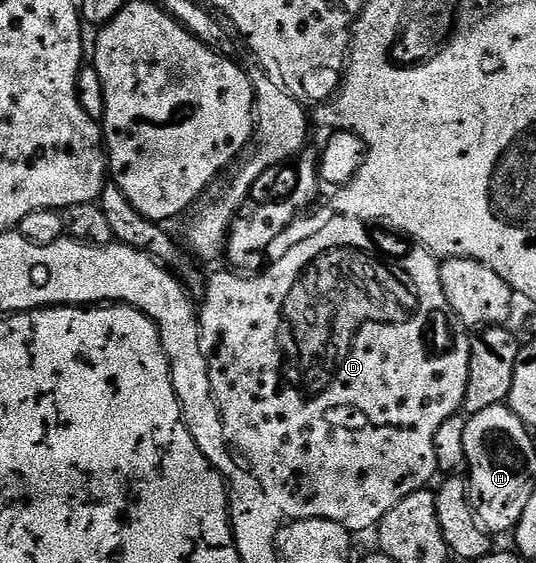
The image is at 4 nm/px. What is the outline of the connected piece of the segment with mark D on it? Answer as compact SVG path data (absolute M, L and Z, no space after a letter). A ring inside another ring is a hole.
M340 214L334 215L334 217L334 220L327 221L318 232L313 232L310 236L303 237L298 244L291 245L266 272L261 272L258 276L245 276L249 274L242 274L237 270L228 270L229 272L215 273L210 280L208 277L203 288L205 301L199 304L199 323L201 326L201 349L207 358L207 370L211 374L213 397L217 399L217 405L225 423L225 437L229 447L243 461L244 467L248 468L255 479L261 483L261 489L265 491L267 502L271 502L271 506L275 506L282 517L288 518L290 521L330 520L331 522L339 522L339 526L346 528L350 534L358 534L357 532L365 532L368 528L370 530L376 529L380 525L381 519L392 508L399 506L399 502L403 502L403 498L428 489L433 476L438 475L437 463L435 462L435 434L438 432L439 426L443 426L443 422L447 422L447 418L456 416L462 411L465 402L465 391L467 390L467 374L469 373L469 346L468 343L463 342L463 336L461 340L462 329L459 327L453 313L449 310L447 294L443 294L441 265L438 257L434 256L423 245L410 242L392 231L374 230L364 220L354 220L352 216L342 216Z

